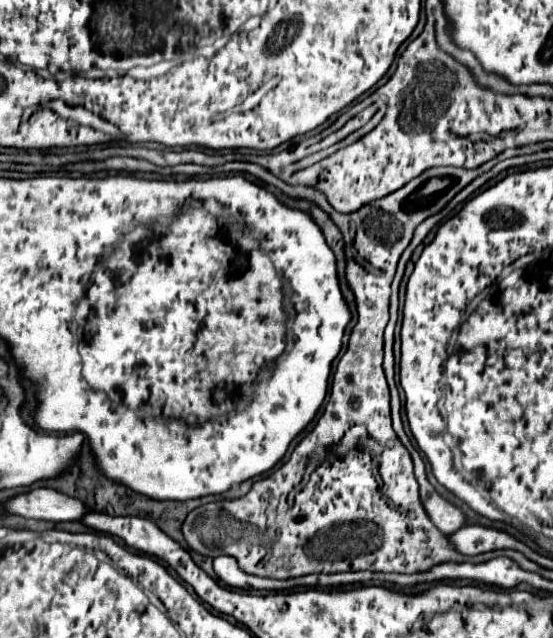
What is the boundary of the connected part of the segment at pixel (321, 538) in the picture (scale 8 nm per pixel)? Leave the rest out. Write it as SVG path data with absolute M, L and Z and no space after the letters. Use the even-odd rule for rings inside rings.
M113 157L113 159L105 159L105 161L97 161L97 163L89 163L93 165L95 171L129 171L129 173L158 173L163 177L185 174L188 176L208 174L210 176L223 173L247 173L253 177L257 177L263 183L269 183L277 189L281 189L287 197L295 199L295 201L309 201L315 203L317 207L321 207L331 221L339 227L343 241L345 241L345 277L347 277L347 285L355 295L355 303L357 303L357 325L351 331L349 337L349 345L345 355L339 359L337 369L333 373L333 385L331 385L331 397L329 403L325 405L323 415L319 417L317 425L313 427L311 433L305 435L305 439L293 449L291 457L287 463L281 465L281 469L275 469L269 477L259 479L253 483L251 491L245 497L239 499L229 499L229 501L219 501L219 503L209 503L196 508L189 513L189 517L183 523L183 537L189 543L191 549L195 549L197 553L205 555L205 557L219 557L219 555L231 555L239 561L239 565L243 567L243 571L249 571L251 575L259 575L259 577L271 577L271 579L291 579L291 577L301 577L301 575L309 575L309 573L339 573L339 571L381 571L381 573L417 573L417 571L427 571L433 565L439 563L447 563L447 561L473 561L473 563L481 563L481 561L489 561L493 557L503 555L501 551L493 551L493 553L481 553L481 555L461 555L449 541L447 533L441 533L429 519L429 515L423 509L423 503L419 499L419 483L415 479L413 473L413 459L409 455L409 451L403 447L403 443L399 441L397 433L391 427L391 407L389 407L389 387L387 387L387 379L383 373L383 331L385 325L389 321L389 297L391 297L391 281L397 269L397 261L401 257L401 253L405 251L405 247L411 243L413 239L413 231L419 223L423 223L427 217L439 213L465 185L469 185L473 179L477 179L479 175L483 175L485 171L491 169L491 163L481 165L477 169L471 171L463 171L463 169L455 169L455 167L435 167L435 169L427 169L423 175L415 177L411 183L407 183L405 187L401 187L399 191L369 203L367 207L361 207L359 211L351 213L351 215L339 215L325 199L325 195L319 195L319 191L311 189L311 187L291 187L285 181L277 179L275 175L271 175L269 171L265 171L263 167L255 165L255 163L246 161L227 162L216 168L189 164L179 164L173 167L157 167L147 161L141 159L131 159L131 157ZM433 177L441 177L449 181L449 187L439 193L433 201L423 203L421 197L417 197L417 191L421 189L423 183L427 183ZM351 427L367 427L369 437L377 439L383 447L381 455L383 459L377 459L379 463L379 475L383 479L383 483L379 483L373 475L373 463L371 463L371 455L363 453L363 457L341 457L331 453L329 449L339 443L345 433ZM307 467L313 467L311 475L307 475ZM197 518L197 529L199 531L207 531L207 533L194 533L191 526ZM367 523L375 523L379 529L367 529Z

